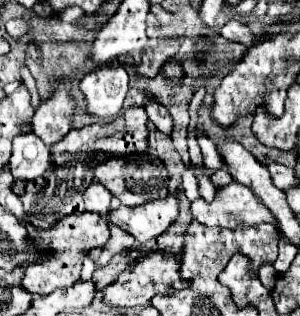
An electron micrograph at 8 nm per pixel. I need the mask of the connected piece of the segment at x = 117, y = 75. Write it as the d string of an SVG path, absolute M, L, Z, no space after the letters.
M109 60L105 66L89 72L79 88L89 100L89 112L95 116L113 116L121 110L129 90L129 76L119 60Z

